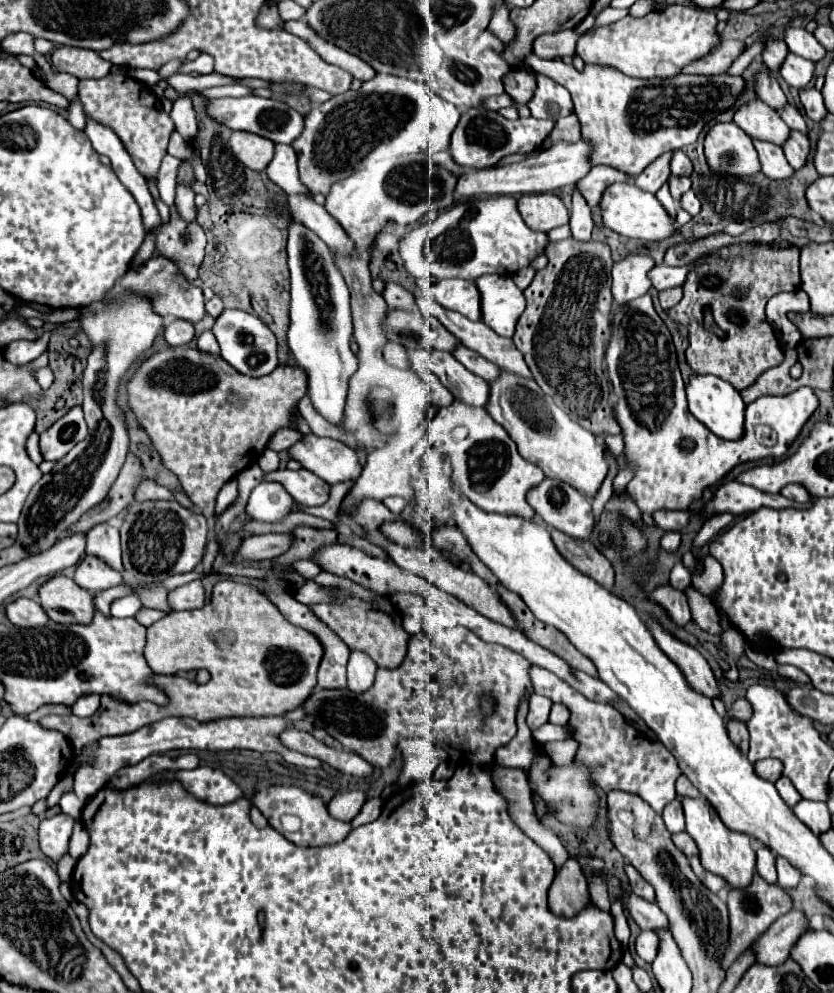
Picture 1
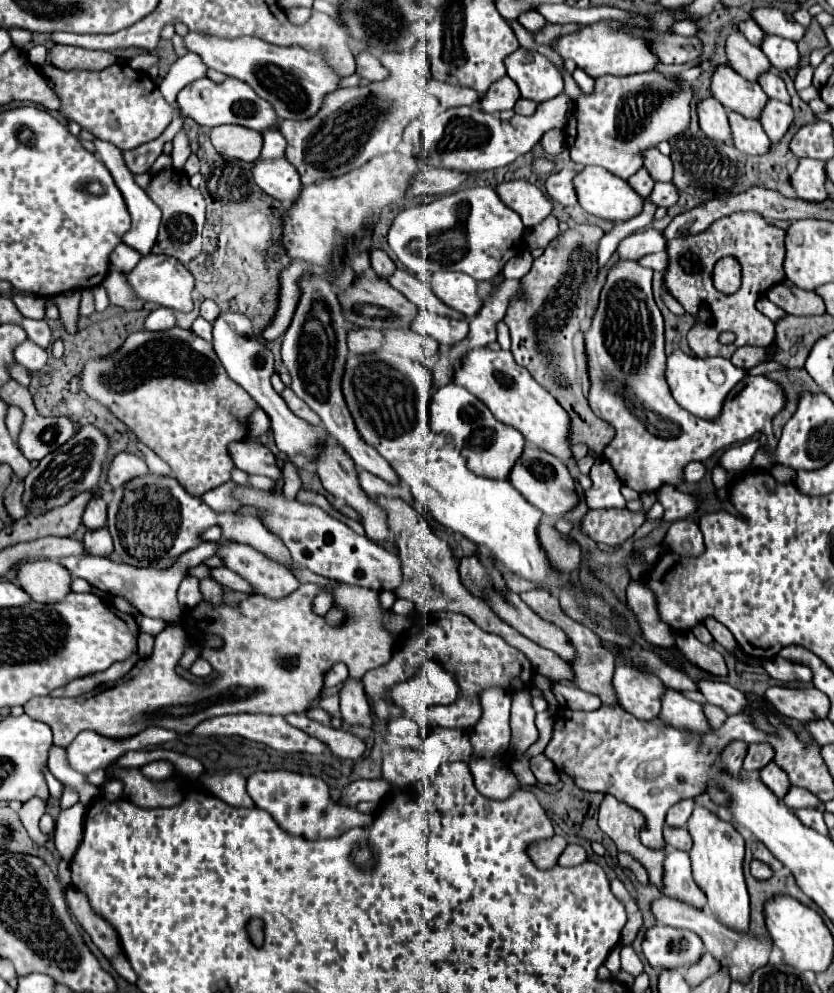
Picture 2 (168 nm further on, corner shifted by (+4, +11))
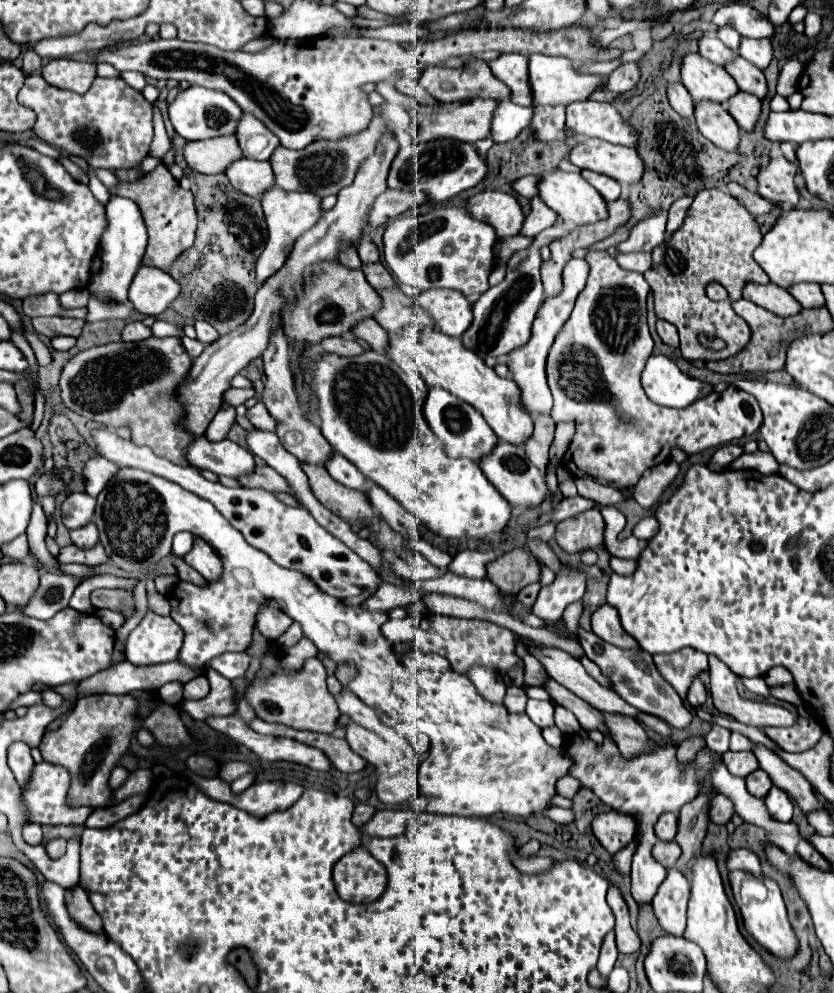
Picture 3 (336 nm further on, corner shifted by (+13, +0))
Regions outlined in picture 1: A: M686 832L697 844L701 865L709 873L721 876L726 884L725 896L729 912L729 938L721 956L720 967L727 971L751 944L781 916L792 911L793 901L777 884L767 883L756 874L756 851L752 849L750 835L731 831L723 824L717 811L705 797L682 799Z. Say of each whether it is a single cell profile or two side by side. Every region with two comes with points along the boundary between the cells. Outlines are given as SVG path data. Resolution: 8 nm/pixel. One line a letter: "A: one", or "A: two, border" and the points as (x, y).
A: two, border (756, 874), (744, 888), (727, 890)

